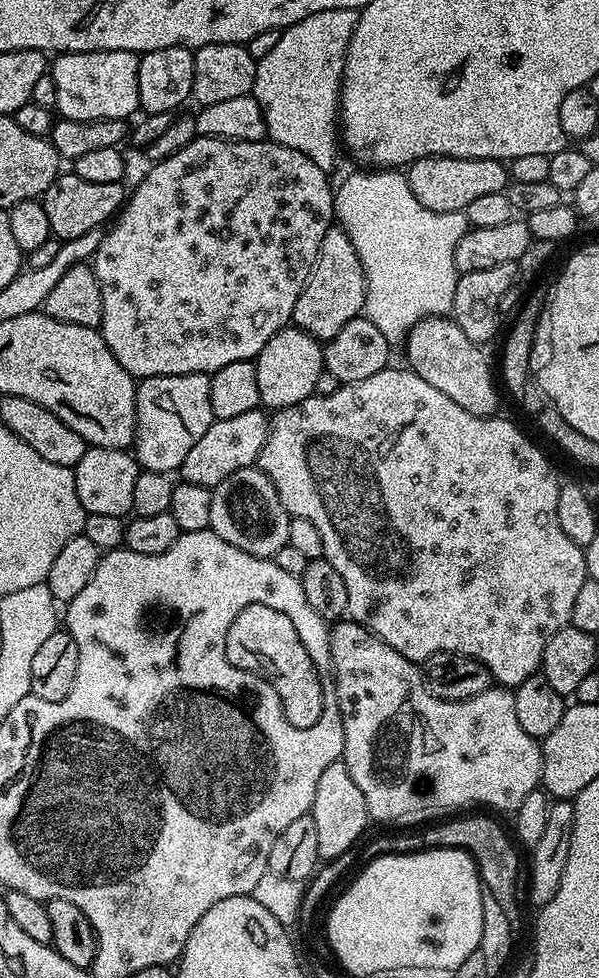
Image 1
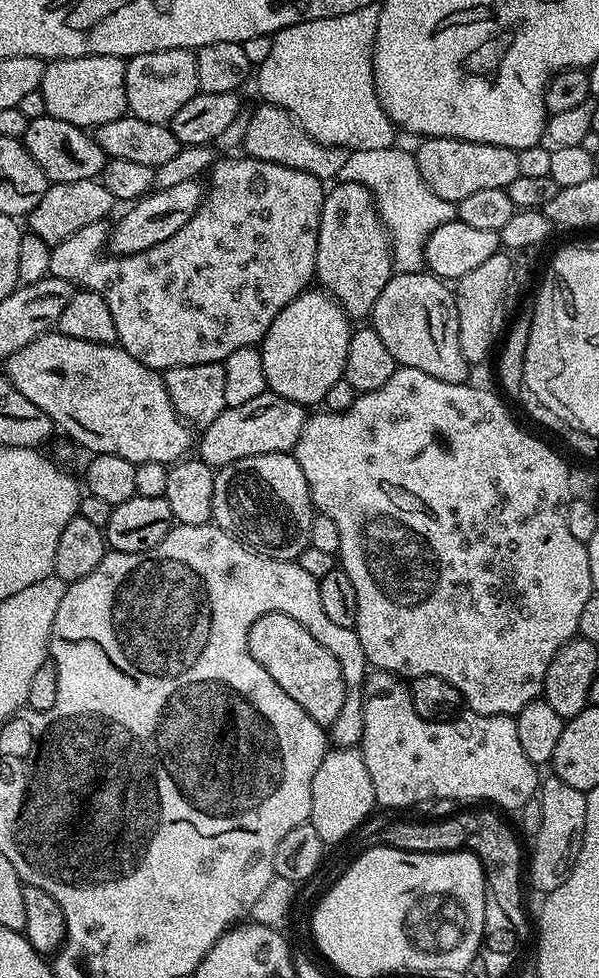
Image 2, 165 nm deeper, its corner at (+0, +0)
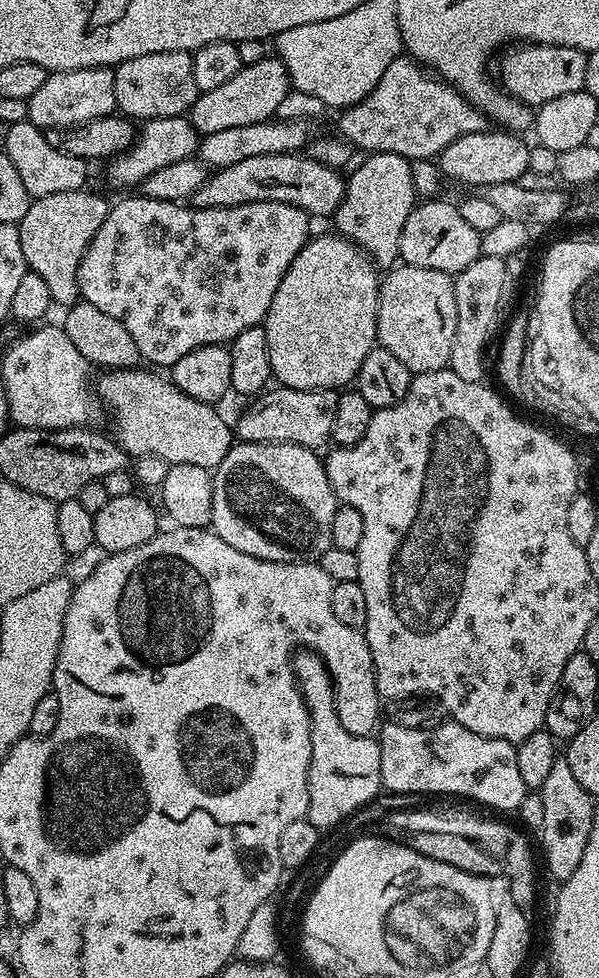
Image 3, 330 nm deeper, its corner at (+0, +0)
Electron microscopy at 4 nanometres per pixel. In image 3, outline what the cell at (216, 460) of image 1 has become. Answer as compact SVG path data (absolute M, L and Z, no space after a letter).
M272 386L255 397L252 404L237 420L234 432L246 444L297 444L303 448L320 450L332 439L334 410L337 393L326 390L294 390L283 386Z

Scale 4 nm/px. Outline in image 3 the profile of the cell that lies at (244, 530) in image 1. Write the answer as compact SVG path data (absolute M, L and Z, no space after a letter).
M233 443L226 458L222 458L220 465L212 472L212 485L214 486L214 510L212 511L211 531L215 532L218 538L222 538L222 542L230 542L230 546L234 546L234 550L242 550L259 560L273 560L276 564L302 564L319 561L320 556L326 554L326 550L332 547L330 530L334 523L338 501L330 486L330 478L324 469L323 459L313 449L303 448L297 444Z

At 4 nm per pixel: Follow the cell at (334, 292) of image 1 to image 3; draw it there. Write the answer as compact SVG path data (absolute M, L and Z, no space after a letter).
M373 152L365 155L362 166L347 173L344 197L334 213L335 231L345 240L351 240L373 265L384 270L391 269L400 260L402 226L406 226L406 218L410 218L418 203L412 166L413 161L402 154Z

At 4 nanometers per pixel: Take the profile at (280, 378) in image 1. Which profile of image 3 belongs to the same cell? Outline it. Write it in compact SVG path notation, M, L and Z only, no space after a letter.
M339 234L331 235L313 235L308 243L304 245L304 249L296 255L294 262L290 262L290 270L286 270L282 282L278 282L278 294L274 294L274 302L270 302L270 310L266 314L262 325L266 334L266 346L270 350L270 370L272 371L275 383L285 388L293 388L294 390L347 389L355 381L358 370L362 366L362 361L366 358L366 354L370 354L370 350L377 347L378 344L376 323L378 322L378 298L380 297L381 277L379 275L376 276L377 269L374 267L372 261L351 240L345 240Z

